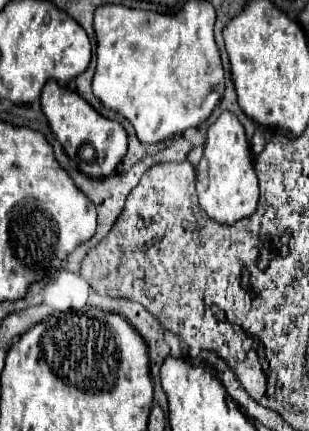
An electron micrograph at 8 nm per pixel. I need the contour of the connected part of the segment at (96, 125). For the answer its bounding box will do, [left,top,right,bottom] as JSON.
[42,82,126,178]

